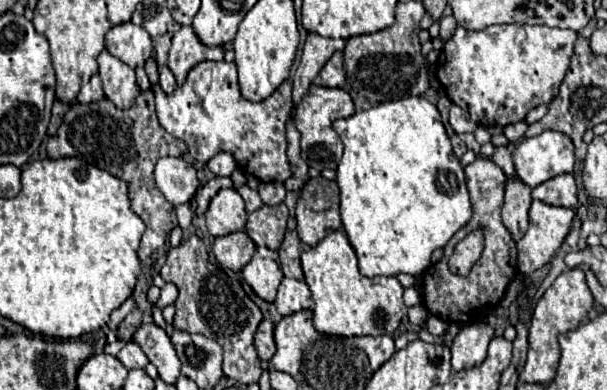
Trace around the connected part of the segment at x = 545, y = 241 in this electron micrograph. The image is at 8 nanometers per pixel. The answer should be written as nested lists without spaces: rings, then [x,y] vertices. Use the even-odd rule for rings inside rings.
[[[533,200],[531,208],[529,208],[529,230],[517,242],[517,266],[519,266],[519,272],[523,272],[527,276],[527,274],[539,270],[541,266],[545,266],[547,262],[551,262],[553,256],[557,254],[557,250],[561,248],[565,236],[569,234],[573,218],[575,218],[573,208],[559,208],[559,206],[545,204],[541,200]]]

